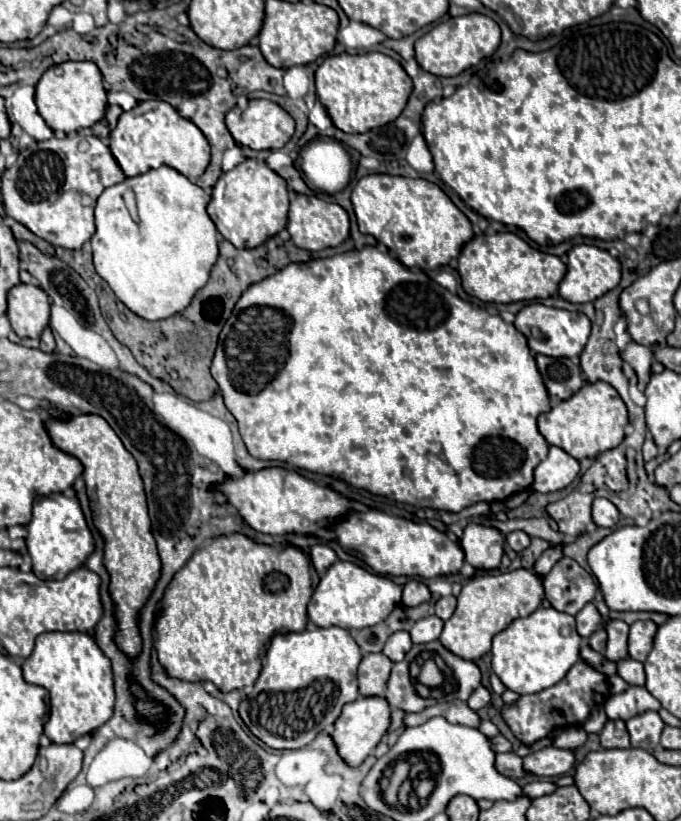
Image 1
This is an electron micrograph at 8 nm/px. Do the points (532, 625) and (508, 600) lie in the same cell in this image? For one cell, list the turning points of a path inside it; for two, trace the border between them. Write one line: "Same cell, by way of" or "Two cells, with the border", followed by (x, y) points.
Two cells, with the border (490, 653), (493, 638), (499, 632), (505, 630), (513, 620), (530, 616), (537, 608), (540, 608), (540, 605), (544, 604)

